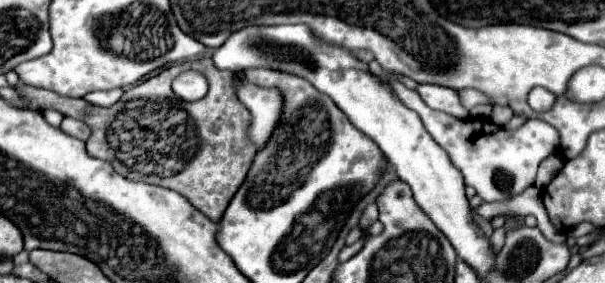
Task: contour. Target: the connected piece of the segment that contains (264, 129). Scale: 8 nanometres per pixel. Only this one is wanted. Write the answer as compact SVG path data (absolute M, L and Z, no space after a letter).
M238 73L234 74L234 84L238 88L238 98L252 114L248 140L254 142L256 150L262 150L282 120L282 92L278 92L278 88L262 88L238 80Z

